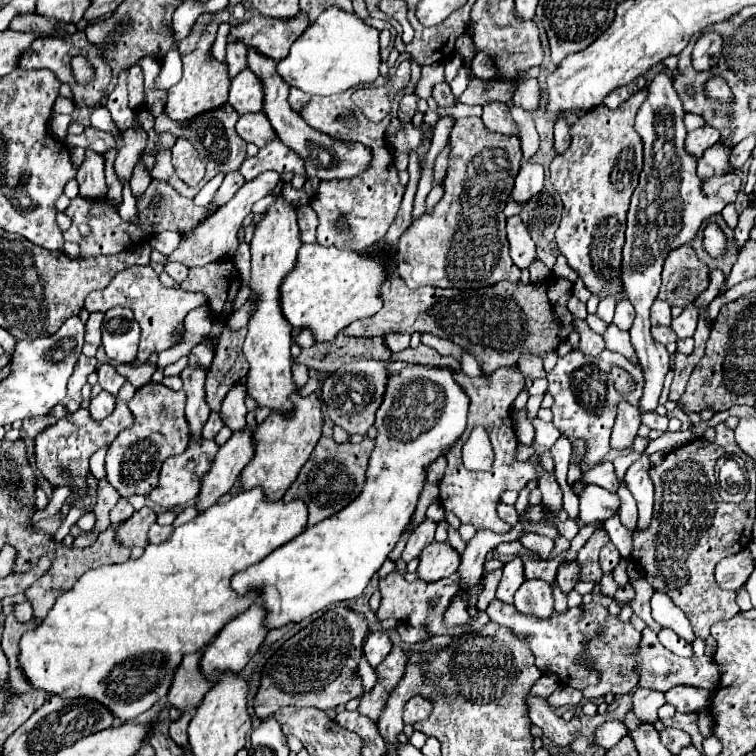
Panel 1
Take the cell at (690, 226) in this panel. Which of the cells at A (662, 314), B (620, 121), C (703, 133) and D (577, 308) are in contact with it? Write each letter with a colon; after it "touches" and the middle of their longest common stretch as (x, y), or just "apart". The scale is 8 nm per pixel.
A: touches (650, 311)
B: touches (632, 193)
C: touches (686, 149)
D: apart

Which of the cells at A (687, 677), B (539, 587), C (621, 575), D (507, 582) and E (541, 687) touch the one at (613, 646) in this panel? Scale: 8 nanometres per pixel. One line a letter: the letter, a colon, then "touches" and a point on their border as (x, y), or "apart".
A: touches (636, 659)
B: touches (531, 614)
C: apart
D: touches (503, 602)
E: touches (554, 674)

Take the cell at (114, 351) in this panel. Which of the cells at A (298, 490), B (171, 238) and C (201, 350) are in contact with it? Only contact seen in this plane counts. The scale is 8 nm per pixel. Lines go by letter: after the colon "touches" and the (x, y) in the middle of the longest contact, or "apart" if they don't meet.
A: apart
B: apart
C: apart

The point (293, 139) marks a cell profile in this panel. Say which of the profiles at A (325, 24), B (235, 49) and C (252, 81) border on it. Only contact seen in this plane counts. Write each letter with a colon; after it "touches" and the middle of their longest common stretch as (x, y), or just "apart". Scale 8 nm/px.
A: touches (281, 76)
B: touches (246, 58)
C: touches (261, 85)

